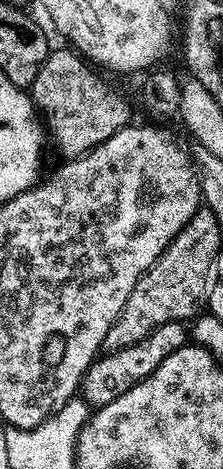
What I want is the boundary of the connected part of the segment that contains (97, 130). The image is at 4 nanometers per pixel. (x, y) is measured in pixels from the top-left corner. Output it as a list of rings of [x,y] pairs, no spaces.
[[[53,48],[49,52],[30,86],[30,96],[61,158],[71,159],[81,157],[110,139],[110,135],[129,124],[130,117],[123,99],[92,73],[89,62],[71,48],[64,48]]]

